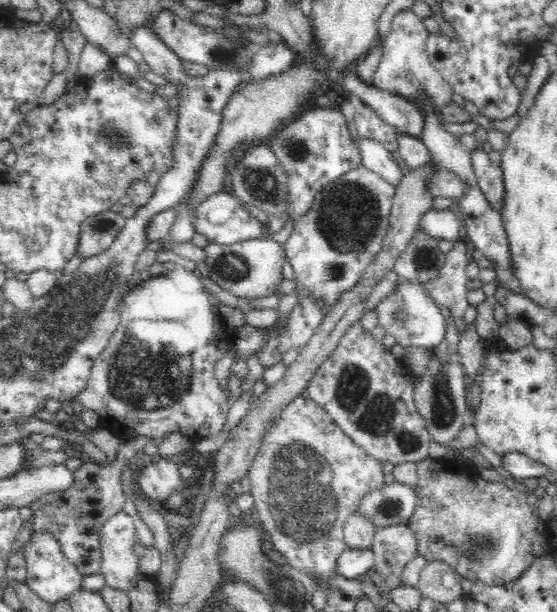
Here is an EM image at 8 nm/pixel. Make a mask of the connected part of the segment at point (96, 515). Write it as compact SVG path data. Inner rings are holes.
M136 437L130 440L119 442L117 453L112 462L108 464L98 464L97 462L82 463L75 471L72 471L72 484L63 491L50 491L40 495L37 499L30 503L32 509L32 534L51 534L61 547L61 552L65 559L72 565L77 567L77 570L83 575L93 575L101 572L102 554L99 550L99 535L102 525L123 509L124 495L121 489L121 476L125 467L125 461L133 458L138 458L139 451L149 441L147 437Z

